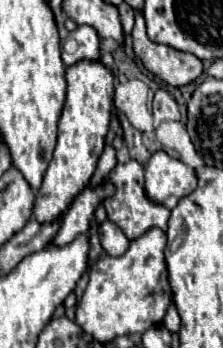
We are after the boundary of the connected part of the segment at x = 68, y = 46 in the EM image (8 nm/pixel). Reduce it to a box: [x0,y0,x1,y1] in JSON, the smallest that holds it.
[62,25,100,67]

